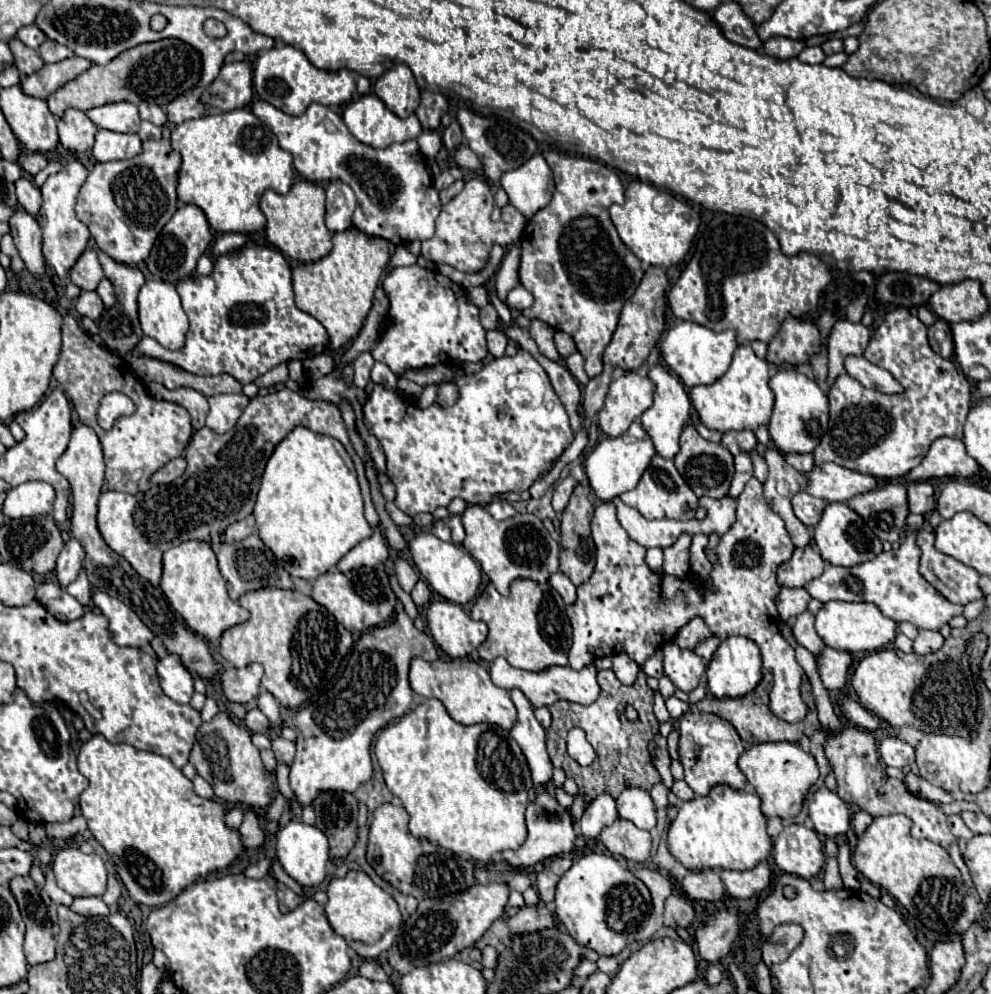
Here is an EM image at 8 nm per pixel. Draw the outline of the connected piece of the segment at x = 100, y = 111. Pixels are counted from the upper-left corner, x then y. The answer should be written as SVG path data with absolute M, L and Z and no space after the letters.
M128 101L94 107L94 109L86 111L86 115L100 129L110 129L110 131L118 131L118 133L138 133L138 129L140 129L138 107Z

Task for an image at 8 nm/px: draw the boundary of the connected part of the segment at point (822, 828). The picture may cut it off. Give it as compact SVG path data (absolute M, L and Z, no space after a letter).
M820 787L810 801L810 819L814 831L824 837L844 835L850 827L850 811L846 801L828 787Z

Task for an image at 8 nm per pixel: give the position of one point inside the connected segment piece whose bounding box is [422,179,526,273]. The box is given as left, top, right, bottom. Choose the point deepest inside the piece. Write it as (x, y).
(465, 234)

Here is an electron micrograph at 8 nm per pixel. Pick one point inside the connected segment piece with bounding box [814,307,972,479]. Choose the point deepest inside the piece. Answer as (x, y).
(881, 435)

